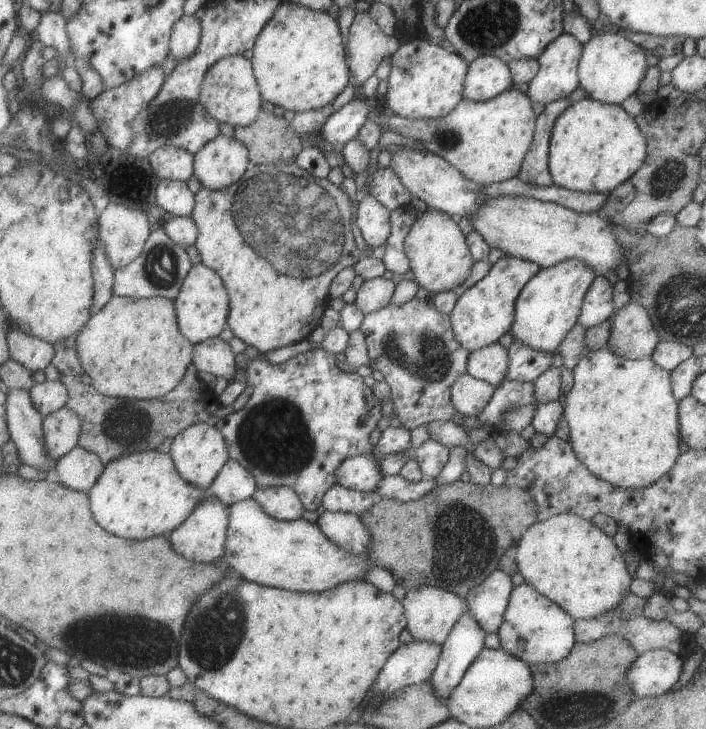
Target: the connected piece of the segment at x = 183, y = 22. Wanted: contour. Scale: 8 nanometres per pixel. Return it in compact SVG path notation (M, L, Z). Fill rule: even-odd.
M183 15L173 27L170 40L171 56L177 60L189 58L201 42L202 19L193 15Z

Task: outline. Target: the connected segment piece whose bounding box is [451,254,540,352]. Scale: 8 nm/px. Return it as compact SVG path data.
M502 254L501 258L491 264L487 274L459 297L451 314L457 340L470 352L497 343L499 337L509 331L514 322L515 302L524 284L539 269L540 266L535 263Z

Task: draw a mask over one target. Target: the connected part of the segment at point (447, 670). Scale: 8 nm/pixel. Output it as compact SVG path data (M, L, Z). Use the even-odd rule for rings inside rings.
M466 608L444 642L440 663L430 680L439 698L447 701L460 685L473 659L484 649L485 633Z

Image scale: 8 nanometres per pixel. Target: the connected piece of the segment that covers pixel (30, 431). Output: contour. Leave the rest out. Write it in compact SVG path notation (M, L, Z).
M9 388L7 422L23 464L42 471L56 470L58 460L48 453L44 419L30 391Z

